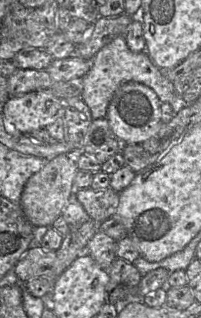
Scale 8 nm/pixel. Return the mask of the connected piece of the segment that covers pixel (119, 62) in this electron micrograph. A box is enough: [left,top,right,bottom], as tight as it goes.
[81,35,184,119]

